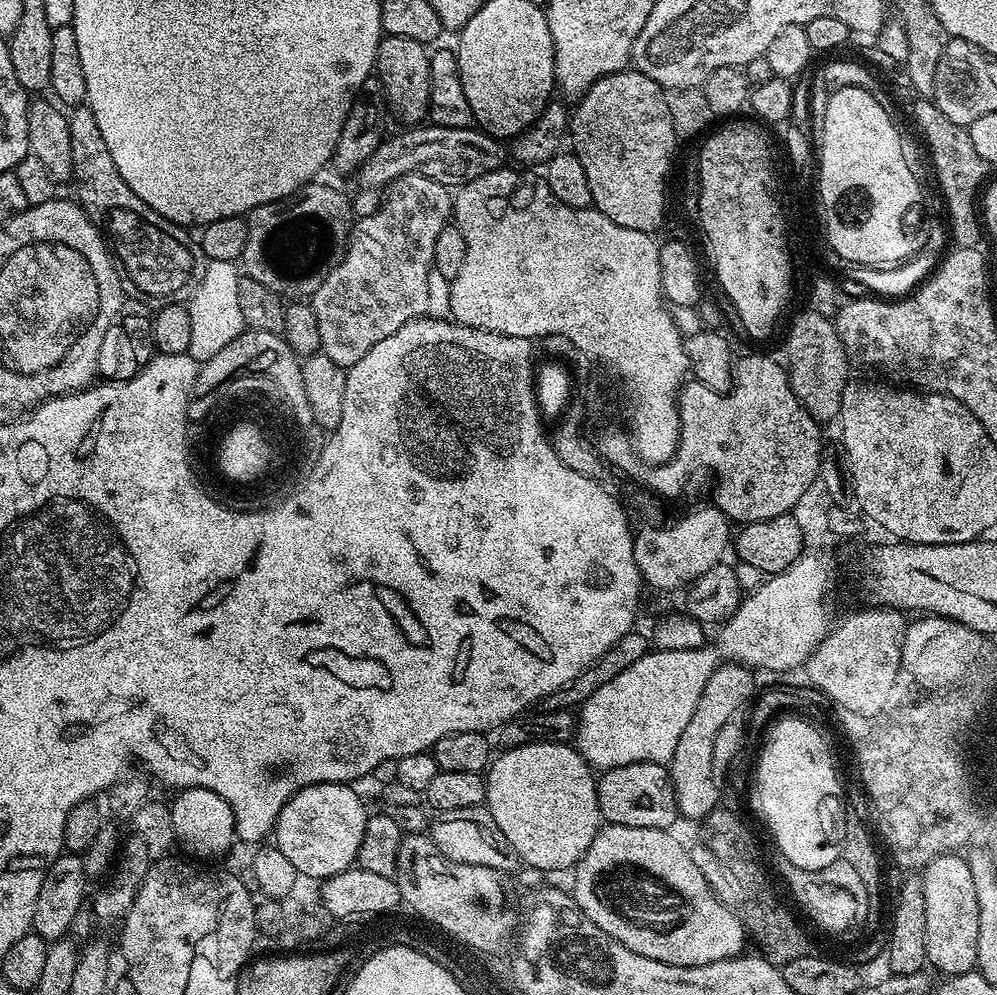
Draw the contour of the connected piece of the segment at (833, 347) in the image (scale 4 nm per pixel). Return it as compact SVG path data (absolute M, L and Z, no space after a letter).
M806 310L793 322L792 329L788 332L788 380L804 409L817 422L835 421L839 417L842 394L850 383L848 364L850 365L849 354L840 341L835 323L829 317Z

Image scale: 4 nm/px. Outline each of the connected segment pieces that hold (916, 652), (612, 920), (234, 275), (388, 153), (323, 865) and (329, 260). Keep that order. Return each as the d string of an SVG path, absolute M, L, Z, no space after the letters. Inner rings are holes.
M925 615L911 621L914 630L905 627L902 654L908 660L908 668L924 680L924 684L936 684L936 688L944 688L944 684L952 684L952 680L960 680L960 676L968 676L968 668L976 664L976 656L980 656L981 633L970 630L956 620L947 620L945 616Z
M605 823L590 842L590 850L582 854L572 876L570 895L576 900L580 913L598 930L610 934L626 950L654 958L674 966L702 966L715 960L727 960L745 951L746 933L740 919L712 893L702 870L694 866L686 844L671 831L662 828L639 828Z
M209 260L205 263L200 285L192 291L192 297L186 302L190 314L190 346L187 355L193 356L198 362L214 358L218 350L230 346L234 338L246 331L238 296L241 277L241 269L233 262Z
M433 124L413 128L416 129L381 141L373 154L370 154L370 158L366 158L366 162L354 174L359 189L380 190L397 177L414 172L433 178L436 182L442 182L449 188L460 188L484 173L495 172L505 163L506 150L501 146L503 143L481 129L438 127Z
M311 784L295 792L282 806L276 819L274 845L287 857L287 861L301 877L309 876L315 882L323 882L356 864L358 846L362 846L362 830L366 830L370 812L369 809L364 809L359 794L352 788L355 787L348 784Z
M313 182L304 185L299 193L274 204L263 204L247 213L248 233L242 257L242 268L246 276L260 282L281 298L308 298L322 286L322 282L338 266L348 249L348 237L352 234L354 217L352 201L328 184Z

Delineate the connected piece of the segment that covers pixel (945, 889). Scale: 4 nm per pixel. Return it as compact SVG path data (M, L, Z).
M959 855L934 858L922 869L922 883L926 902L927 963L944 972L945 977L973 971L978 954L979 906L970 866Z

